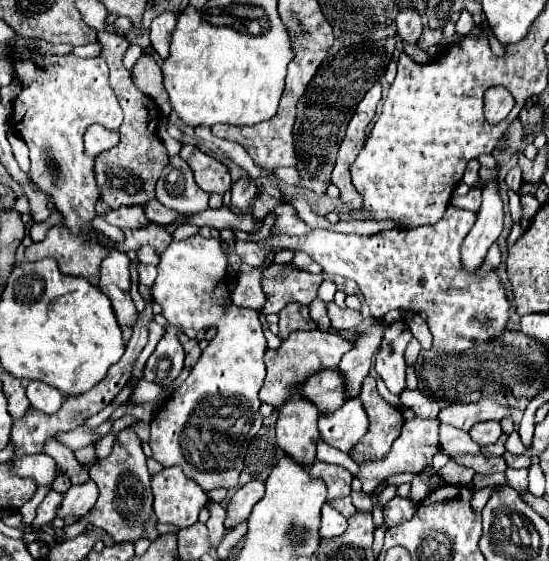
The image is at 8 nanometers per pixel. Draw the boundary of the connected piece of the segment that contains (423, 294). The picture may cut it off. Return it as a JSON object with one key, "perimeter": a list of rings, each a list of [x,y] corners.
{"perimeter":[[[449,206],[445,216],[431,226],[393,228],[373,236],[313,230],[307,236],[283,234],[263,242],[237,242],[235,250],[245,264],[259,268],[263,266],[265,254],[271,250],[303,250],[323,266],[325,274],[357,282],[371,316],[381,318],[395,308],[427,314],[433,350],[439,354],[459,354],[477,344],[497,340],[509,322],[511,308],[495,270],[481,276],[479,272],[465,272],[465,268],[461,268],[461,244],[475,220],[475,212]]]}

